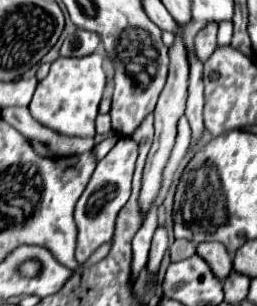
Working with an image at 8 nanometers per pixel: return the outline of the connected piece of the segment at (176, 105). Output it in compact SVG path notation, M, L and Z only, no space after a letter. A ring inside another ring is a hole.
M175 37L175 45L169 49L169 59L171 59L171 65L169 65L169 77L167 77L167 83L165 83L165 89L159 97L159 103L153 111L153 117L155 117L155 139L153 139L153 145L151 145L151 151L149 151L149 157L147 157L147 163L145 163L145 171L143 171L143 187L141 187L141 211L143 215L147 213L147 209L151 207L155 195L157 195L157 189L159 189L159 183L161 183L161 171L169 159L169 153L173 149L173 143L175 143L175 135L177 135L177 121L179 117L185 113L185 101L187 101L187 75L189 75L189 65L187 65L187 53L185 53L185 47L181 43L179 37Z

